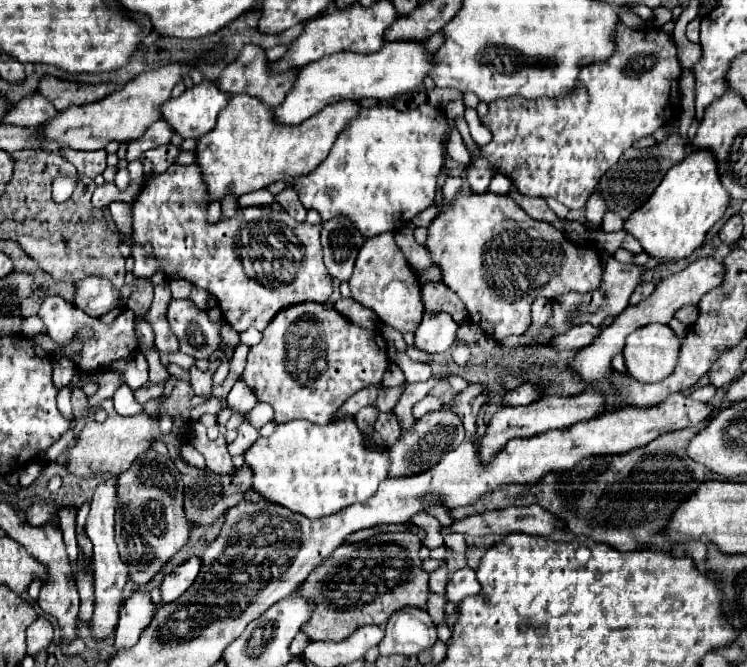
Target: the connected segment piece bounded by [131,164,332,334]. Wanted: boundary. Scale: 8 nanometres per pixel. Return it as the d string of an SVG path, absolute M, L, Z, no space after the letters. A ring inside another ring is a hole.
M190 164L190 166L172 166L170 169L172 172L169 170L148 179L132 204L134 246L131 256L135 260L132 270L135 276L150 278L160 270L168 280L184 278L194 286L204 288L218 300L224 320L238 334L248 330L250 326L254 326L256 330L264 330L280 310L290 308L294 304L328 302L332 294L332 278L326 272L326 266L322 262L322 244L320 244L322 226L320 224L312 226L306 222L294 222L294 218L280 204L252 206L252 208L240 210L232 220L220 220L218 224L208 224L206 222L206 212L208 212L206 184L202 184L202 174L198 172L198 166ZM146 242L152 244L150 254L142 249Z

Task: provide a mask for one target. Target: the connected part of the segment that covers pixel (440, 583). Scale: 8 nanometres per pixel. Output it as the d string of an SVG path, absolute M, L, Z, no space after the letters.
M444 562L440 568L436 568L436 570L430 574L430 580L428 580L430 590L436 592L436 594L440 594L440 596L444 596L446 580L448 580L448 568L446 568L446 562Z

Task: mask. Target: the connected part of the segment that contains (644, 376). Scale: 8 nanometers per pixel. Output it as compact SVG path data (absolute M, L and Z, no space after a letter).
M646 324L626 338L622 354L634 380L664 380L678 362L678 336L666 324Z

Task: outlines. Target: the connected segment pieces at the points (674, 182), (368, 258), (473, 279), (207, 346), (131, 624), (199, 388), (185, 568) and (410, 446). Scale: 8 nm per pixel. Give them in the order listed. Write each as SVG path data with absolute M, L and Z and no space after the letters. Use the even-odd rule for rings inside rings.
M690 152L682 160L682 164L676 164L674 168L670 168L670 172L664 176L664 180L660 182L656 192L650 196L650 200L646 200L644 206L634 210L626 218L622 230L632 234L650 258L656 258L660 264L674 264L682 258L688 258L696 248L702 246L708 230L724 216L728 202L730 202L730 196L726 196L726 192L722 192L722 184L718 184L714 156L710 156L710 152Z
M384 232L364 240L356 258L354 274L348 284L352 288L352 298L364 308L370 308L384 324L400 332L414 332L414 328L418 328L418 324L422 322L424 304L420 284L402 250L396 246L392 232Z
M486 192L486 194L460 194L450 206L446 206L446 208L432 220L432 224L428 226L428 238L426 238L424 248L430 252L430 258L432 258L434 266L440 268L440 274L442 274L440 282L444 282L450 290L454 290L454 292L462 298L462 302L464 302L470 318L472 318L472 324L480 326L480 328L484 330L484 334L492 336L496 342L502 342L506 336L512 336L512 334L524 334L524 332L528 330L528 326L530 326L530 306L532 306L534 298L540 296L540 298L556 300L558 296L562 296L562 294L566 294L566 292L590 292L590 290L598 288L598 284L602 282L602 264L600 264L600 256L598 256L596 248L592 248L590 244L588 244L588 246L572 244L572 242L570 242L560 230L556 230L552 224L532 220L510 196L498 196L498 194L492 194L492 192ZM488 242L490 242L490 266L484 264L484 256L486 256L486 246L488 246Z
M172 300L168 306L168 322L178 336L180 352L192 358L210 358L216 350L224 348L226 358L234 354L232 346L224 346L220 326L210 322L206 310L200 310L190 300Z
M134 592L128 600L124 600L120 608L120 624L116 626L116 648L126 648L138 642L140 632L150 624L150 616L154 616L154 606L150 596L144 592Z
M190 366L190 378L192 378L192 388L198 396L210 398L212 394L212 370L198 370L196 366Z
M190 558L184 564L180 564L178 568L174 568L172 572L168 572L160 584L162 604L168 604L168 602L174 602L176 598L180 598L182 592L186 592L186 588L194 582L194 576L198 576L198 568L200 568L200 560Z
M450 410L426 414L420 420L416 420L416 424L408 432L404 432L394 446L388 448L388 456L390 456L388 476L398 478L398 476L414 476L426 472L428 468L436 466L446 452L462 444L462 440L464 440L464 426L456 414L452 414Z

